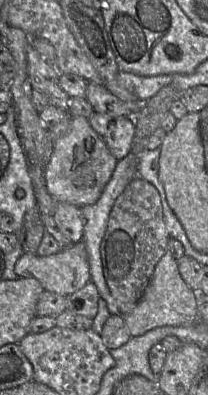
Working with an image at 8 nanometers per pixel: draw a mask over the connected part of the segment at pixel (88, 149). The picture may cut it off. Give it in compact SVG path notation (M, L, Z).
M71 116L67 132L54 141L53 152L45 167L47 190L58 202L78 207L95 204L111 180L118 160L91 127L88 118Z

